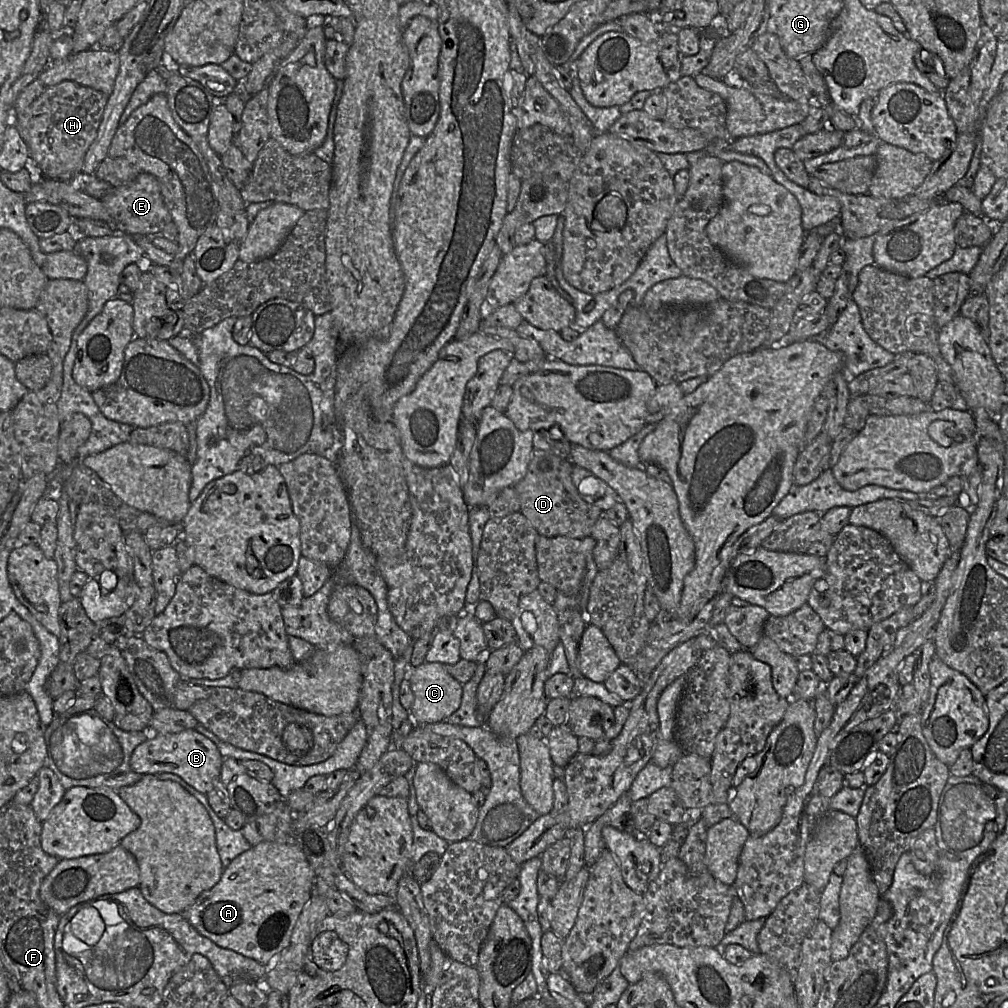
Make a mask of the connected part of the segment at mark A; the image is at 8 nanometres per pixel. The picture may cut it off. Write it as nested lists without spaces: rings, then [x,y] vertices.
[[[264,841],[235,857],[224,868],[219,882],[201,893],[182,914],[198,933],[216,945],[270,966],[288,946],[313,885],[314,872],[298,844]]]

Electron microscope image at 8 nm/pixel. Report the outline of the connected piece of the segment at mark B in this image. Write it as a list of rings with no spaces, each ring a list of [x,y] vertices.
[[[187,729],[176,733],[151,734],[133,750],[130,766],[141,775],[174,773],[197,791],[206,794],[220,778],[222,761],[221,753],[210,739],[195,729]]]

